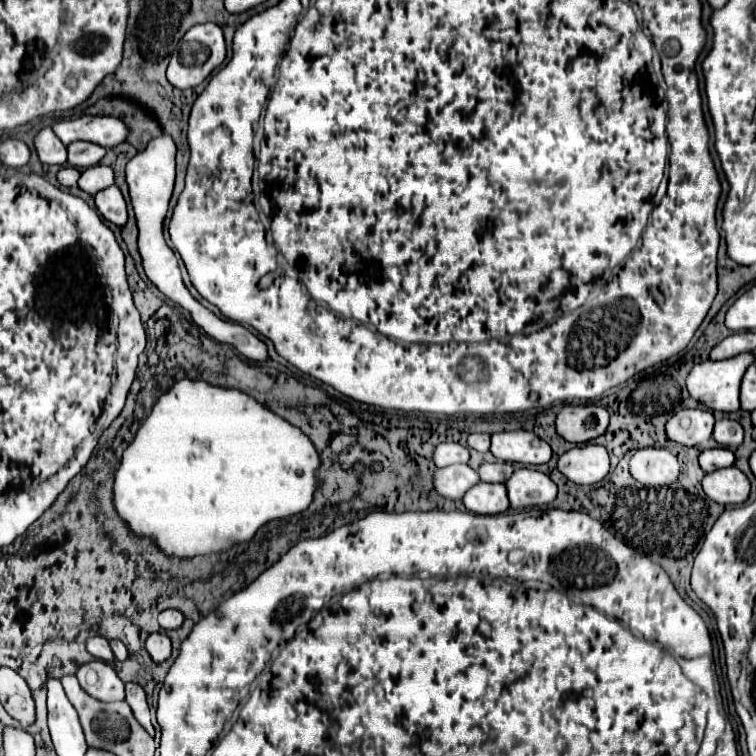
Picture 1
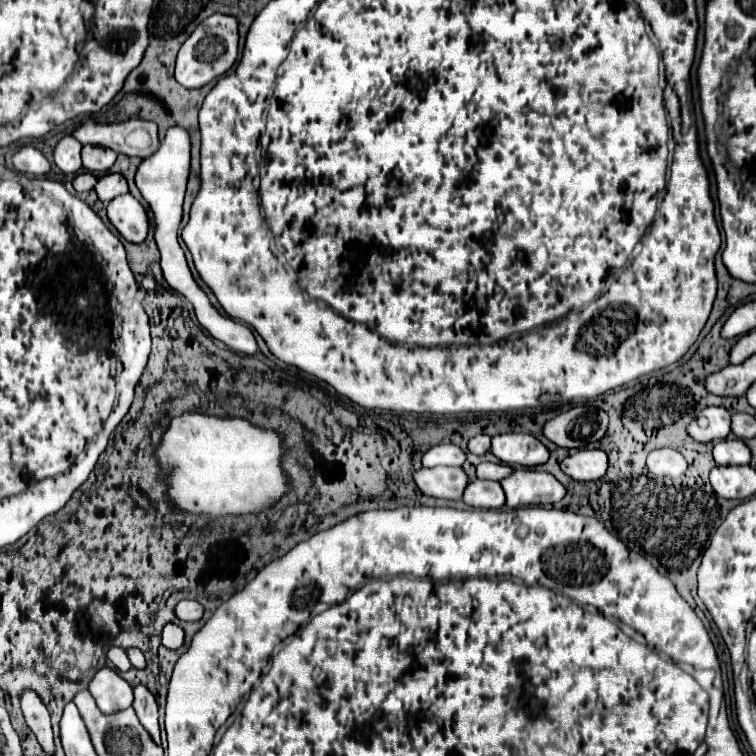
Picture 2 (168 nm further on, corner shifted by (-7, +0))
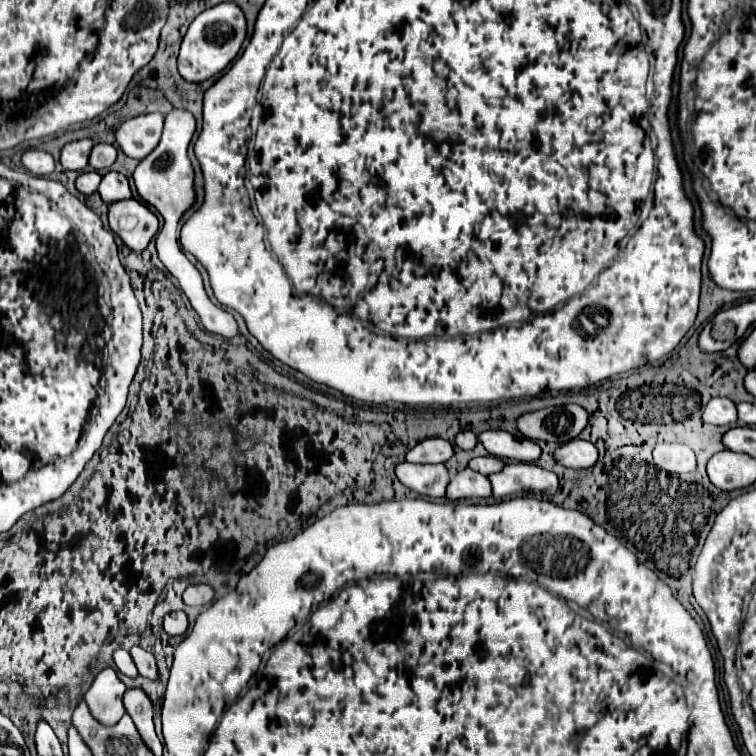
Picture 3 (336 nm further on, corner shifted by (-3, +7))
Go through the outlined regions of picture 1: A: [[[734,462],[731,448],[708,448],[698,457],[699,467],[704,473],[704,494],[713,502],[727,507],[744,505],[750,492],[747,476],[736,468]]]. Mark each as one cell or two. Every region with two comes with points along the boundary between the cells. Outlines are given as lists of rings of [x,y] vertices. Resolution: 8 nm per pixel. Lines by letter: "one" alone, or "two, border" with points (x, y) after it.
A: two, border (734, 465), (720, 467), (704, 474)

